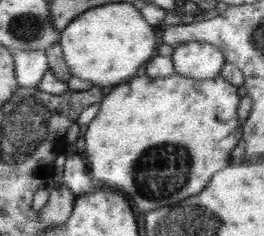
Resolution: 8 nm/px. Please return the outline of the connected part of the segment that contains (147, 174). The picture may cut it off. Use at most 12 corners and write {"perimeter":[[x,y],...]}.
{"perimeter":[[237,85],[107,89],[90,175],[143,212],[199,194],[243,129]]}

